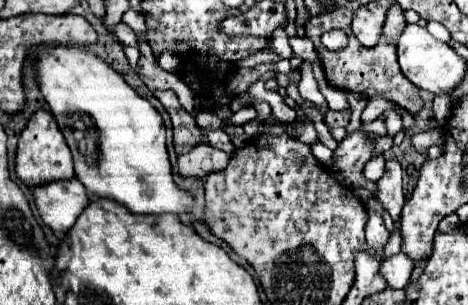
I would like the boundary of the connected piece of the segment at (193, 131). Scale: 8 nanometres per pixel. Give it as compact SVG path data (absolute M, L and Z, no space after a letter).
M171 90L155 92L155 98L165 106L165 110L171 116L171 122L173 122L173 144L175 144L177 154L189 152L189 148L195 148L197 144L201 144L201 140L205 140L205 134L197 126L195 116L185 112L185 108L179 104L175 92L171 92Z

